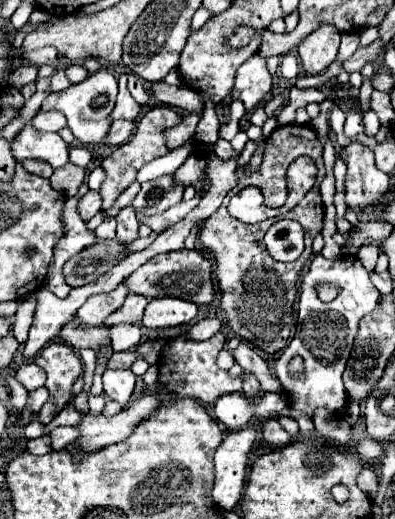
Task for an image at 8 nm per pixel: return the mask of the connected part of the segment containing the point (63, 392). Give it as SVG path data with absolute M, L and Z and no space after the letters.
M53 342L39 352L35 364L47 370L47 388L57 406L69 404L71 386L83 374L83 364L69 344Z

